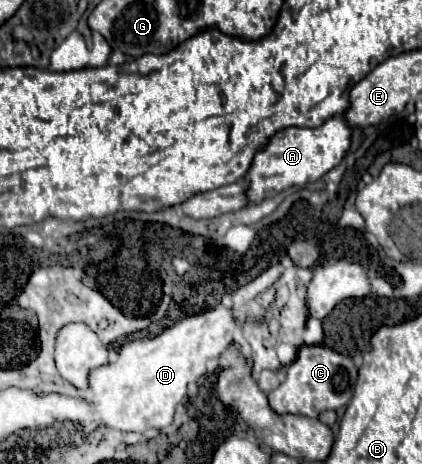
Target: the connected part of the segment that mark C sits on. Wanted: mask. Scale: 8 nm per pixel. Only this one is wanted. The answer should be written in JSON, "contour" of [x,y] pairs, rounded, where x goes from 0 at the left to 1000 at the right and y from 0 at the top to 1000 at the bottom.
{"contour":[[[720,744],[706,756],[706,769],[692,787],[678,791],[678,821],[635,847],[640,877],[654,890],[706,890],[725,899],[754,899],[773,881],[815,877],[839,847],[848,795],[839,778],[820,765],[806,765],[768,744]]]}

